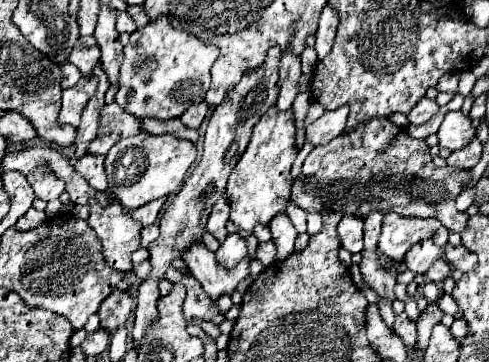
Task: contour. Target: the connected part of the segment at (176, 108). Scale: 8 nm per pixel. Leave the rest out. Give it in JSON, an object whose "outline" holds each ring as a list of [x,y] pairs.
{"outline":[[[157,17],[131,33],[131,41],[125,45],[115,103],[135,117],[181,117],[191,105],[205,101],[205,93],[211,85],[209,71],[217,57],[219,49],[215,45],[205,45],[195,35],[173,29],[167,17]]]}

